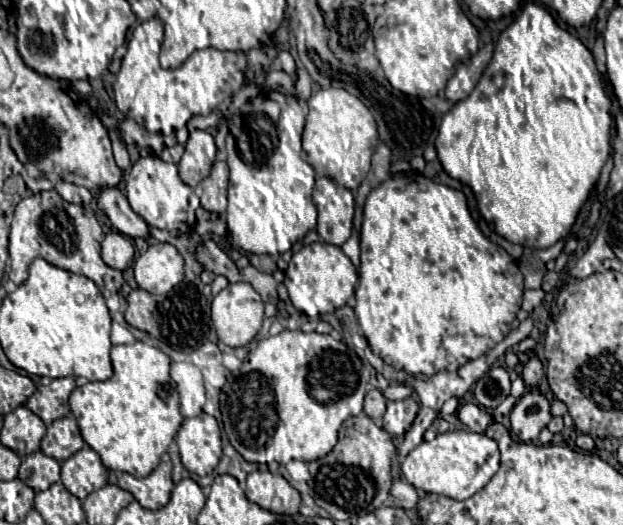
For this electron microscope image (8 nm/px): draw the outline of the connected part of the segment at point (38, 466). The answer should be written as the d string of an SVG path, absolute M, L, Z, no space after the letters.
M33 452L23 460L19 468L19 480L39 492L55 484L59 480L59 472L61 466L55 458L49 458L43 452Z

